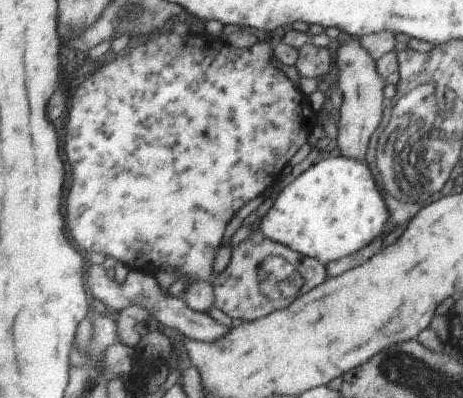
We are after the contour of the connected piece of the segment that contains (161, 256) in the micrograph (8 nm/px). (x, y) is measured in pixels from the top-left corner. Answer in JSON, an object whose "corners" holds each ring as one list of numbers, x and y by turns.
{"corners":[[166,32,141,47,133,48,125,58,107,63,90,75,85,75,73,98,65,144,67,158,73,166,73,186,69,190,69,230,73,234,75,226,75,240,81,250,119,258,143,271,149,271,147,266,151,266,151,272,165,266,176,268,177,279,185,274,190,276,186,286,195,281,209,281,213,276,215,254,225,236,227,224,245,204,265,194,265,190,281,179,283,168,301,150,301,146,307,144,313,128,318,125,317,112,312,107,311,98,299,91,285,70,271,64,273,57,273,48,267,42,259,42,251,50,233,50,233,46,201,46,201,42,193,42,193,38,189,38,189,42,181,42,179,35]]}

